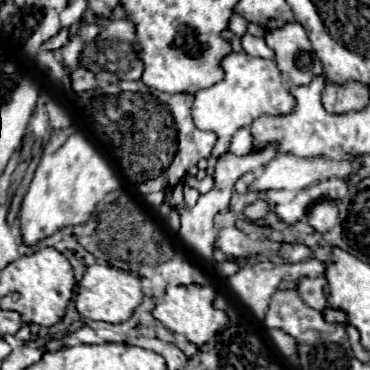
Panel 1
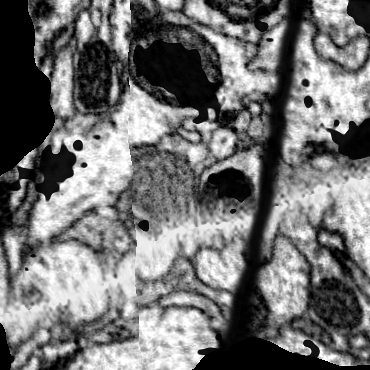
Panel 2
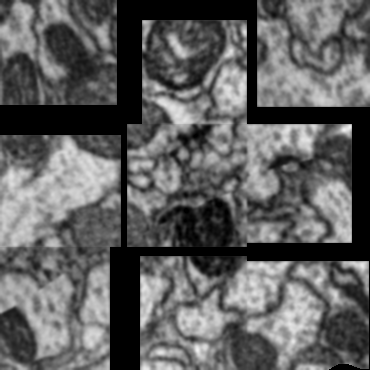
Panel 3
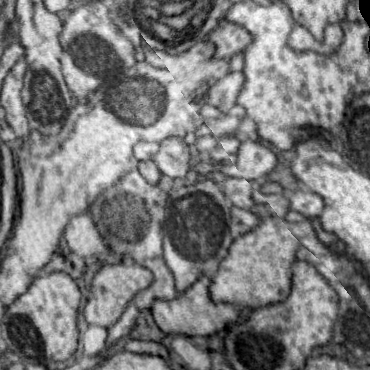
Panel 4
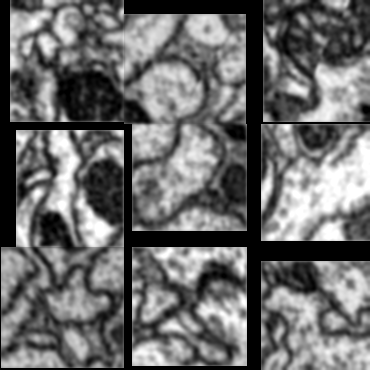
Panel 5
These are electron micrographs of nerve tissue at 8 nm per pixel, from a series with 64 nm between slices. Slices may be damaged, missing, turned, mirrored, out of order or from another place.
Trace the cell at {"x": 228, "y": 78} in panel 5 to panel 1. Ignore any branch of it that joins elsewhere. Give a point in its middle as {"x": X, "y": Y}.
{"x": 106, "y": 297}

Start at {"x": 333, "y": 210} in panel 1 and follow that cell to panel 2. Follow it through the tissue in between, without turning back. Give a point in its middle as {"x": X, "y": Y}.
{"x": 324, "y": 162}

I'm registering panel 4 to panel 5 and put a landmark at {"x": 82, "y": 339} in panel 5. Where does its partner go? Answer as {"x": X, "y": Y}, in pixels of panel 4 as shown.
{"x": 204, "y": 355}

